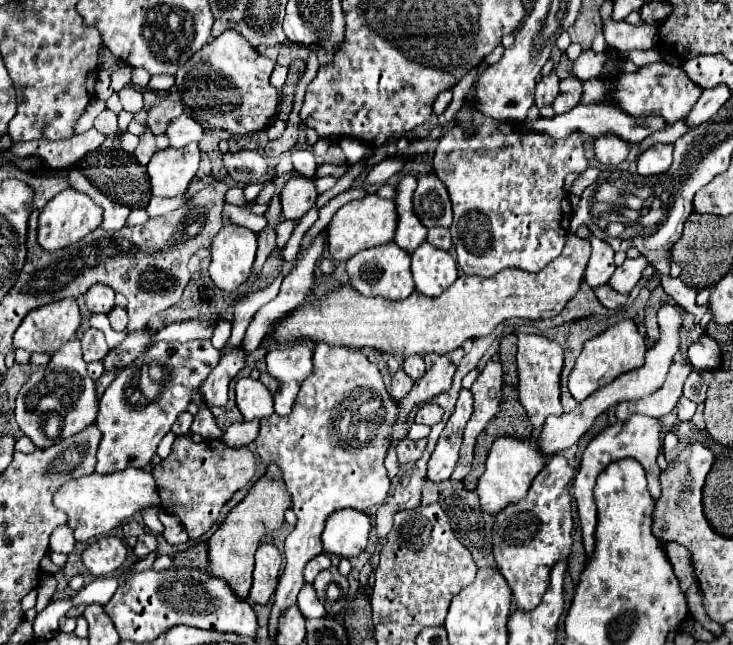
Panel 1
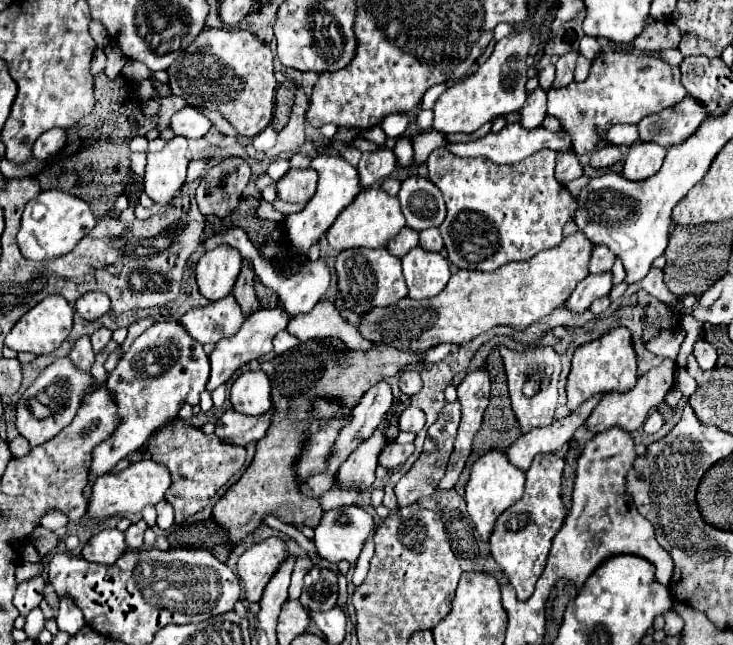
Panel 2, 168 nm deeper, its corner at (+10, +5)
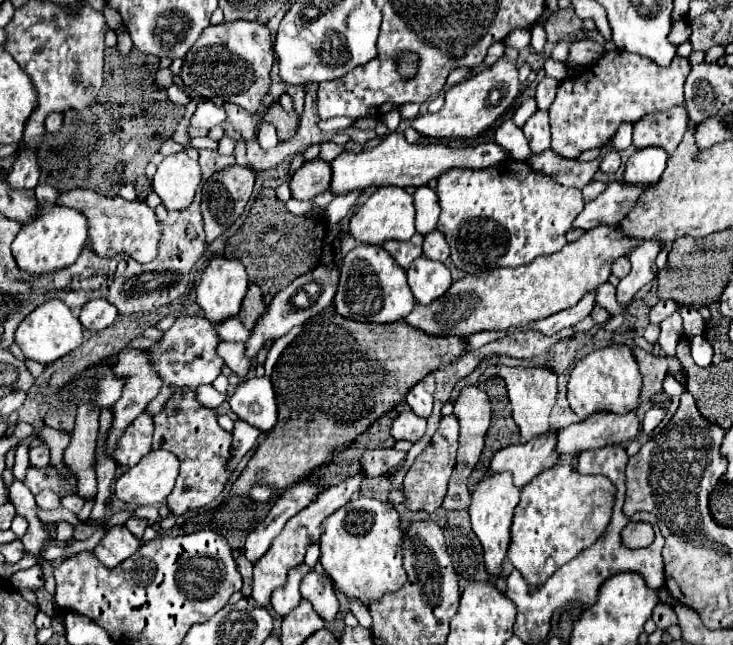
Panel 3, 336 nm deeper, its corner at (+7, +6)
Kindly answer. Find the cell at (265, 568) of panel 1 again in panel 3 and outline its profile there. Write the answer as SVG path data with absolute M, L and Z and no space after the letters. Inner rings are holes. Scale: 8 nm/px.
M359 472L359 474L351 476L351 478L345 478L343 482L335 484L335 486L327 488L311 506L303 508L295 518L291 518L291 520L285 524L283 532L275 538L275 542L271 544L271 548L253 564L253 592L251 592L251 596L253 596L253 600L255 600L259 606L267 606L267 604L269 604L271 592L273 592L275 588L279 588L279 586L285 584L287 572L289 572L293 566L297 566L297 564L303 562L305 548L307 548L311 542L317 542L317 540L319 540L319 536L321 536L321 532L323 532L323 530L321 530L321 522L323 522L329 514L333 514L337 508L345 506L345 504L351 500L353 492L359 490L359 486L361 486L363 480L365 480L365 476Z

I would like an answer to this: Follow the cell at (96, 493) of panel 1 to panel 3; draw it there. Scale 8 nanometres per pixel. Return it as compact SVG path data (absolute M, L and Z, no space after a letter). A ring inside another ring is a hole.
M151 450L115 480L113 496L125 504L153 506L163 502L179 476L179 458L167 450Z

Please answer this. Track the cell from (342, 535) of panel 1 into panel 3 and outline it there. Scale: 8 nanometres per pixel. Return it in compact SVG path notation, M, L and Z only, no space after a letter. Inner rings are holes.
M357 498L345 504L343 508L335 510L331 516L325 518L323 522L323 534L321 534L321 564L325 572L331 576L335 588L345 592L345 596L355 596L369 604L369 600L381 598L385 592L395 592L397 588L403 586L405 582L405 570L401 566L403 550L401 550L401 538L403 530L399 528L399 514L395 508L385 502L373 500L373 498Z

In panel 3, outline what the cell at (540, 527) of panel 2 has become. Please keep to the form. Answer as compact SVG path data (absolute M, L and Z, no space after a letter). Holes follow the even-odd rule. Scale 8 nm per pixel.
M555 464L543 474L535 476L529 484L521 488L521 502L515 508L511 524L511 544L507 558L523 574L529 588L541 586L557 568L569 562L575 554L591 546L607 528L611 520L611 510L615 504L615 486L605 476L583 476L569 464Z

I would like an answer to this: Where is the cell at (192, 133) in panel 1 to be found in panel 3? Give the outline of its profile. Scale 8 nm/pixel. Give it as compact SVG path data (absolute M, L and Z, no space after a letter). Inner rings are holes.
M199 102L197 104L197 110L195 114L191 116L191 126L197 126L197 128L213 128L217 124L225 122L225 112L221 106L217 106L215 102Z

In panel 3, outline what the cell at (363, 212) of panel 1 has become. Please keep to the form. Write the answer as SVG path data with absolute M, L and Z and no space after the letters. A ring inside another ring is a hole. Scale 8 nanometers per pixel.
M397 186L377 188L369 200L349 218L349 234L357 242L383 244L387 240L409 240L415 234L415 208L413 196Z

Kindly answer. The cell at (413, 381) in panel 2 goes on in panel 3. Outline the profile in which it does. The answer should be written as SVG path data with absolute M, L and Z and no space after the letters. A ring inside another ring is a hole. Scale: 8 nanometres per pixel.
M423 382L411 386L411 390L407 392L405 400L407 400L407 404L411 406L411 410L413 410L417 416L427 418L427 416L431 414L431 408L433 408L433 396L425 390Z

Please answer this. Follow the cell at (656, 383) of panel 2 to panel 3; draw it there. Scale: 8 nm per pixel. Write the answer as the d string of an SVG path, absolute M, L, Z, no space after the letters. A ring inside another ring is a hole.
M637 410L627 414L615 412L595 412L587 420L571 424L559 430L557 452L559 454L579 454L583 450L603 448L605 444L627 444L641 430L641 420Z

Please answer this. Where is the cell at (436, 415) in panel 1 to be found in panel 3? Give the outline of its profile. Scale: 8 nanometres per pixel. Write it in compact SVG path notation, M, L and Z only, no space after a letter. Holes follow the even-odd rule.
M405 410L395 418L391 434L395 440L417 442L425 434L425 424L427 424L427 420L423 420L421 416L415 416L415 412Z

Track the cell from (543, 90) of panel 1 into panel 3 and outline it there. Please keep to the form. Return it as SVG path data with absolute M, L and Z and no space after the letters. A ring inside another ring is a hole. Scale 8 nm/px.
M535 110L531 118L525 122L523 132L527 136L527 142L533 150L533 154L543 152L551 144L551 132L549 132L549 116L547 110Z

